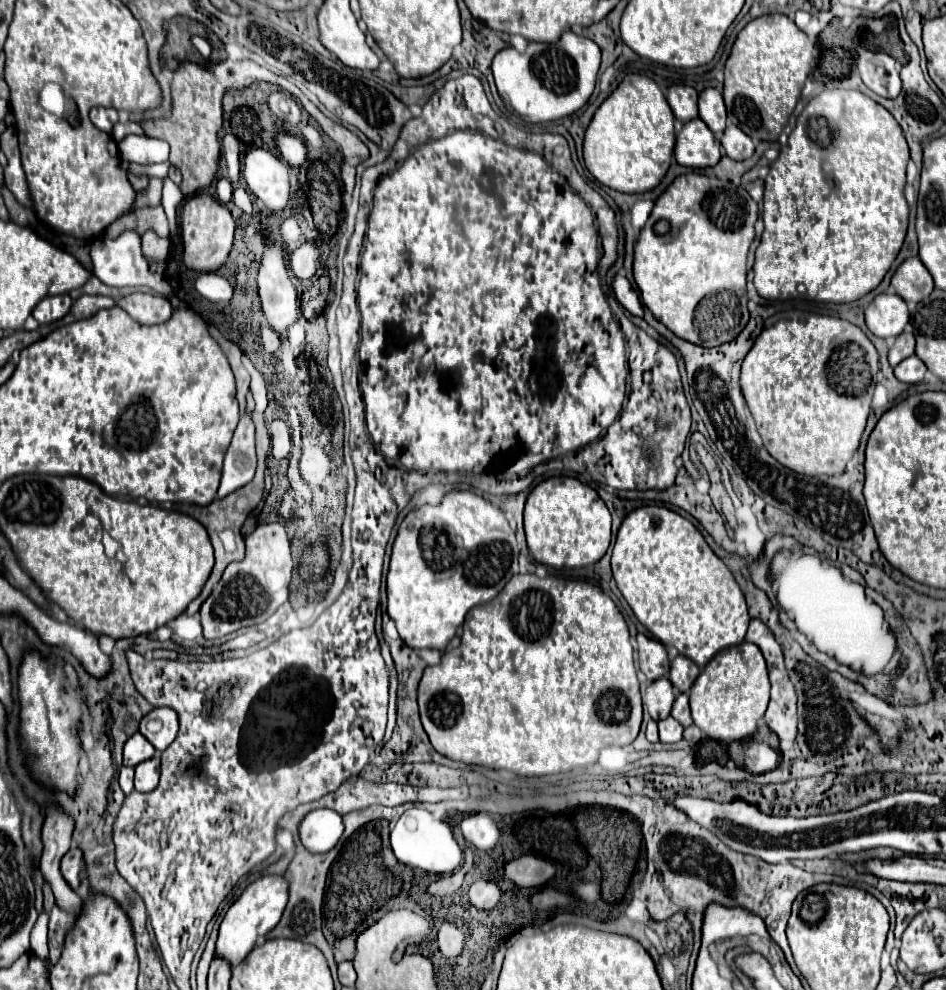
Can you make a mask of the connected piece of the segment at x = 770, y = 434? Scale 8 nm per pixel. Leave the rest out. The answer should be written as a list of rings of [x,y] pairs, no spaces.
[[[789,310],[767,318],[763,332],[743,360],[739,384],[757,424],[757,432],[761,434],[767,452],[777,462],[805,476],[835,476],[845,470],[859,448],[871,412],[871,394],[875,388],[873,376],[877,370],[877,350],[861,328],[841,318]]]

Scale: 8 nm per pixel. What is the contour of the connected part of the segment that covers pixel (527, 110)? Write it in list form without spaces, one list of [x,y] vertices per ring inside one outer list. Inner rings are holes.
[[[567,30],[553,44],[529,42],[525,52],[517,52],[513,46],[503,48],[493,58],[491,70],[505,108],[525,122],[539,124],[569,116],[591,98],[599,62],[599,46],[589,38],[577,36],[575,32]]]

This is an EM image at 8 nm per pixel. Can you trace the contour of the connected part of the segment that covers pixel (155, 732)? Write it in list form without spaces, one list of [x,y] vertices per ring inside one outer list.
[[[153,708],[141,722],[139,732],[155,746],[155,750],[163,752],[177,736],[179,722],[177,714],[171,708]]]

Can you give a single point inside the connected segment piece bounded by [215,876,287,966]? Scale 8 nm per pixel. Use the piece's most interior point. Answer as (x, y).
(258, 909)

